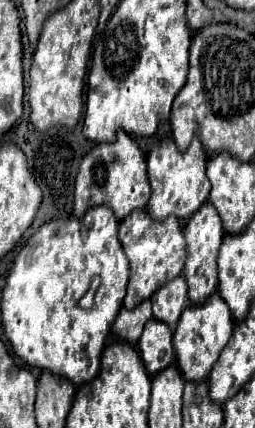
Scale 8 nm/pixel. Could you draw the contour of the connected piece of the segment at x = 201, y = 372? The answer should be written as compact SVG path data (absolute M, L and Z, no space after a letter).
M218 292L210 294L206 298L206 302L202 302L202 304L190 304L186 308L186 312L182 312L176 332L174 332L174 352L176 352L178 366L182 368L182 374L188 380L206 380L208 378L214 362L218 360L222 348L226 346L226 342L232 336L232 328L234 328L232 312Z

